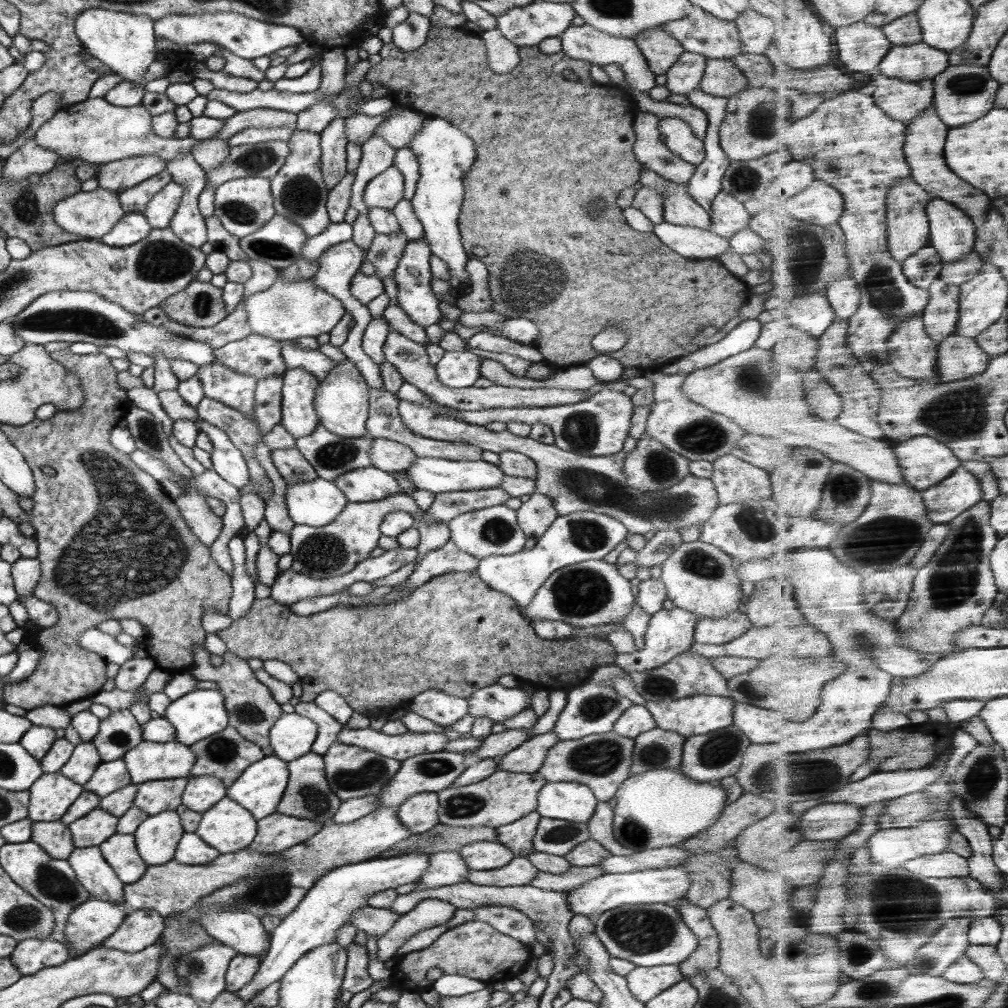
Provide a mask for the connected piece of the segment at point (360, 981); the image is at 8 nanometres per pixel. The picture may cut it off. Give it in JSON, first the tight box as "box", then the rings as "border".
{"box":[341,942,376,994],"border":[[[353,942],[347,949],[347,965],[341,990],[352,994],[370,988],[376,980],[368,975],[368,953],[365,946]]]}

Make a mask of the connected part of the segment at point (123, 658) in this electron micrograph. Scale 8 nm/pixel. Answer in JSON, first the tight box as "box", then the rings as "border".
{"box":[78,627,133,667],"border":[[[96,627],[88,628],[78,640],[83,649],[99,654],[107,663],[119,667],[133,657],[133,649],[122,646],[114,636],[101,632]]]}

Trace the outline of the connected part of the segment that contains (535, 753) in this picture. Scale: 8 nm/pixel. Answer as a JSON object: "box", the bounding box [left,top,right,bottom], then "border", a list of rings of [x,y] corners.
{"box":[498,730,558,772],"border":[[[553,730],[530,736],[518,748],[498,758],[499,769],[510,772],[536,772],[542,766],[547,750],[558,740],[558,735]]]}

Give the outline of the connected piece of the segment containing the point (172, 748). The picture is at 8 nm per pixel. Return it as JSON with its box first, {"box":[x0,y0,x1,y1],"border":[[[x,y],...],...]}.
{"box":[124,740,195,783],"border":[[[176,740],[172,742],[142,741],[131,748],[124,756],[131,783],[188,778],[195,763],[195,754],[189,746]]]}

